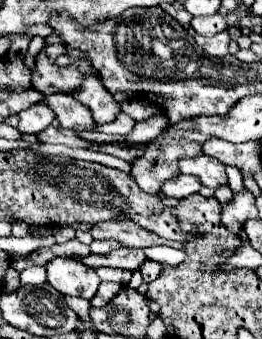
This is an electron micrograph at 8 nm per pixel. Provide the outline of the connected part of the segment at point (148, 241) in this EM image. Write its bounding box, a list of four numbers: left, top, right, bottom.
[90,220,182,248]

